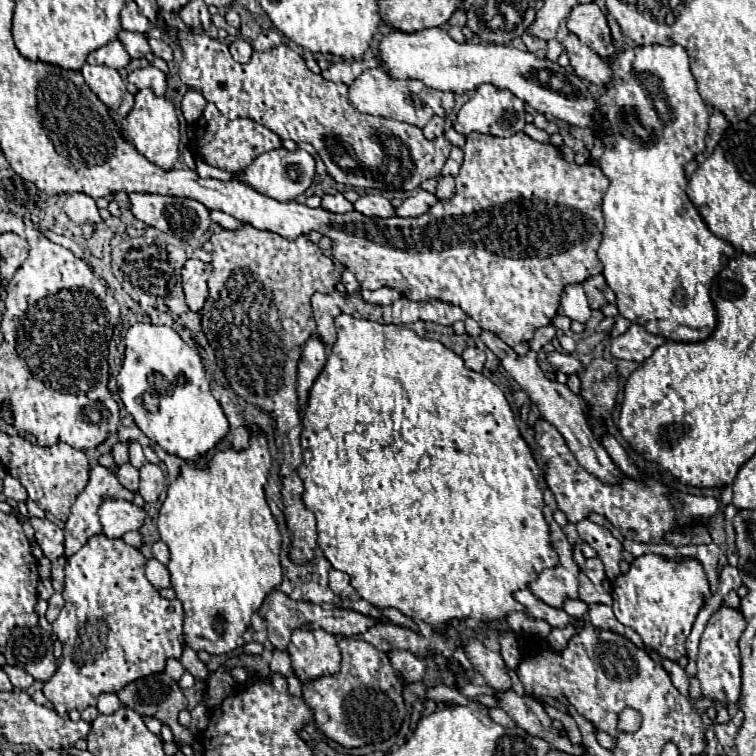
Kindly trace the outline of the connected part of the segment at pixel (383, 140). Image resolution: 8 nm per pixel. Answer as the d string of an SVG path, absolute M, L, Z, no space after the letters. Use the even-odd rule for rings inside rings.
M160 9L158 19L166 23L168 37L182 47L184 59L178 69L182 83L202 93L204 99L214 103L218 111L228 119L248 117L272 129L280 139L292 139L294 143L306 141L314 145L316 153L326 163L328 175L334 177L336 183L342 183L346 187L366 187L366 189L380 189L380 191L412 191L412 189L418 189L422 181L438 177L442 173L442 167L452 149L452 143L444 135L430 141L424 137L422 129L414 125L384 119L384 117L364 115L356 111L346 99L348 87L344 83L332 83L332 81L326 81L322 75L312 73L306 67L304 59L296 51L292 51L288 45L280 45L272 51L262 51L262 53L254 51L248 63L238 63L232 59L226 43L212 39L204 33L192 31L190 27L186 27L186 23L182 23L178 13L168 13Z

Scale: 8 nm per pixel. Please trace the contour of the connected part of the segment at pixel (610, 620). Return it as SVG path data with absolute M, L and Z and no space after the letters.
M590 605L590 611L582 617L580 623L584 623L584 621L592 623L592 625L598 627L598 629L610 629L610 631L614 631L614 633L620 633L620 635L624 635L626 639L630 639L634 645L638 645L638 647L642 647L642 649L648 649L648 647L642 643L642 639L638 637L638 633L636 633L634 629L624 627L624 625L614 617L612 607L608 607L608 605Z

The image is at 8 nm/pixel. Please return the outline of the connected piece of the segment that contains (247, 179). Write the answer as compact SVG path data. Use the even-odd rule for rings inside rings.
M278 147L278 149L266 151L260 157L256 157L254 163L244 173L238 173L238 179L276 201L294 201L298 195L302 195L312 185L314 171L316 171L316 165L310 153L302 149L288 151L284 147Z

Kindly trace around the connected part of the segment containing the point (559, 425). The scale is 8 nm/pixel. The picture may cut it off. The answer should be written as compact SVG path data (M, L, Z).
M552 323L537 329L529 342L530 351L528 355L524 355L524 357L518 357L512 347L508 347L502 339L498 339L498 337L496 337L494 333L490 333L490 331L482 331L480 339L482 339L484 345L502 361L502 367L508 371L508 375L514 377L514 379L522 385L522 389L530 395L530 399L538 405L540 415L542 415L546 421L550 421L550 423L562 433L562 437L566 439L568 449L576 455L578 463L580 463L588 473L596 475L600 481L604 481L604 483L616 483L618 477L620 477L620 469L612 463L612 459L608 457L608 453L604 451L604 447L600 445L600 441L594 437L594 433L592 433L592 429L590 429L590 425L588 425L588 421L586 421L584 409L582 409L582 407L584 407L584 401L582 401L578 395L574 395L566 385L560 385L558 381L548 381L548 379L544 377L542 369L538 367L538 352L544 345L549 343L555 335L556 328Z

